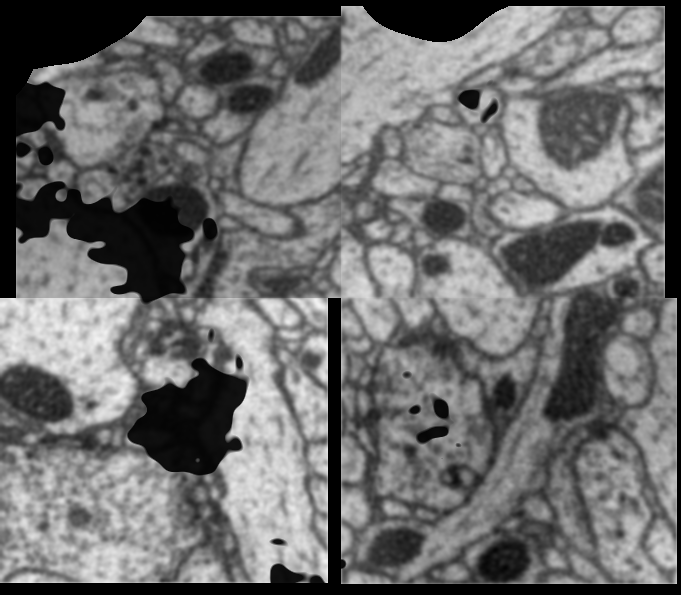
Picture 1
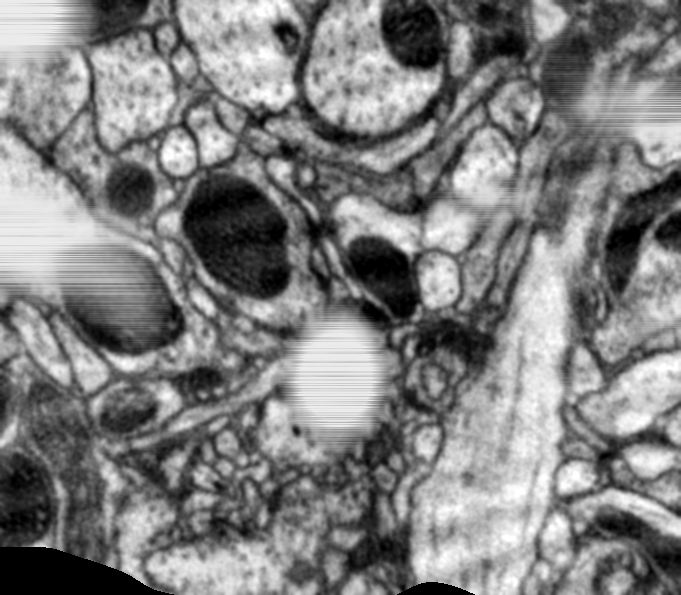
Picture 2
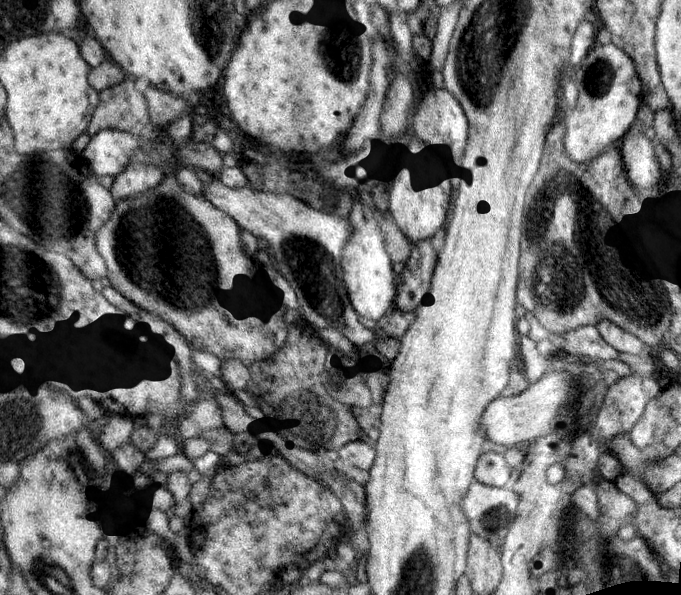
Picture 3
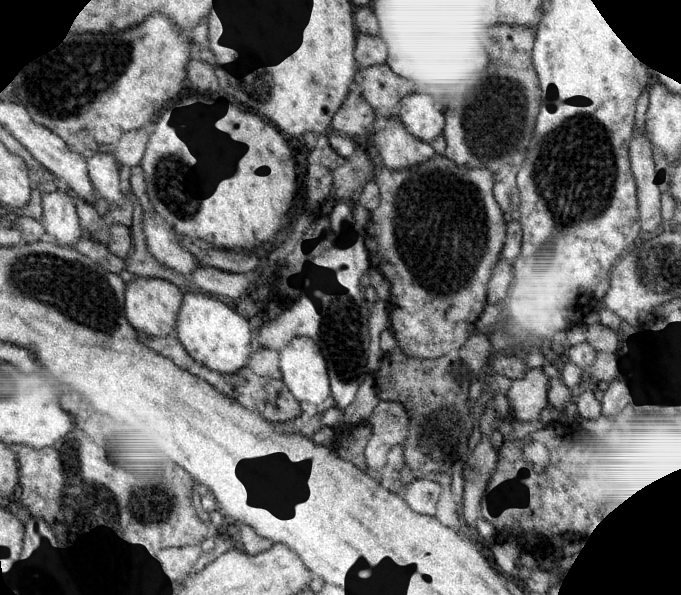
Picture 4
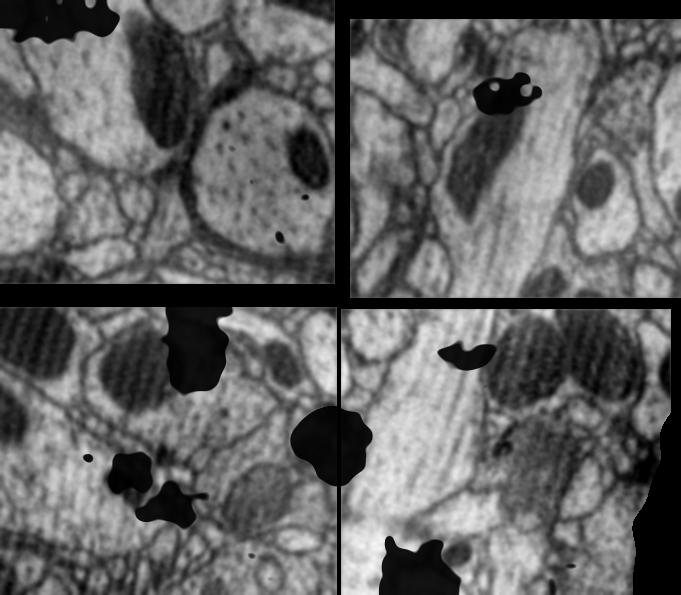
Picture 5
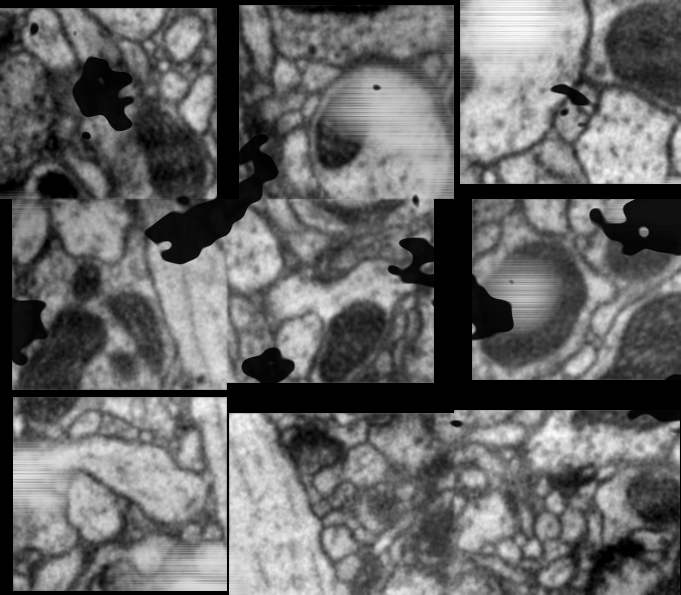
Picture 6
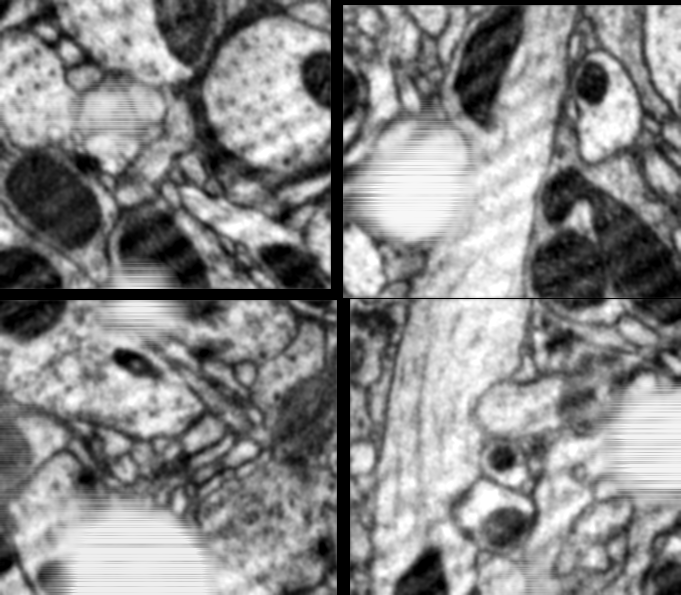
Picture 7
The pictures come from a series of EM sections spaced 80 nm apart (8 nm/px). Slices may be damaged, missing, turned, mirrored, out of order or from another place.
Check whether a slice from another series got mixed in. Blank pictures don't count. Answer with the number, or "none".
1

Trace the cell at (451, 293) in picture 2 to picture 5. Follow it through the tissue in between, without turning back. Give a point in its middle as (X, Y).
(328, 355)

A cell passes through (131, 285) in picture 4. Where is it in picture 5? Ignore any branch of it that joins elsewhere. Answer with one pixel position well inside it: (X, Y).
(427, 270)

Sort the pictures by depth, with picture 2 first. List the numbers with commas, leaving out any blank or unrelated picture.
2, 6, 4, 3, 7, 5

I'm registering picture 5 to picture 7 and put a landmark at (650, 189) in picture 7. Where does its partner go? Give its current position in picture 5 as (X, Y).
(637, 287)

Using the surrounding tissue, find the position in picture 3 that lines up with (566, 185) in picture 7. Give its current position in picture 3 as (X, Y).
(551, 180)

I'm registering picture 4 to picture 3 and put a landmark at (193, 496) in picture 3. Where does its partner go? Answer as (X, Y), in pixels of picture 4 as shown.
(588, 427)

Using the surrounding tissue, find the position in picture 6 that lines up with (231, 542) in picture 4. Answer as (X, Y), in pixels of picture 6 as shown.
(171, 445)

